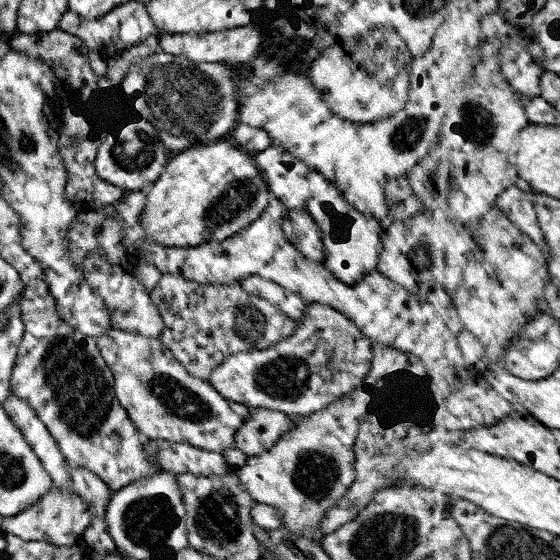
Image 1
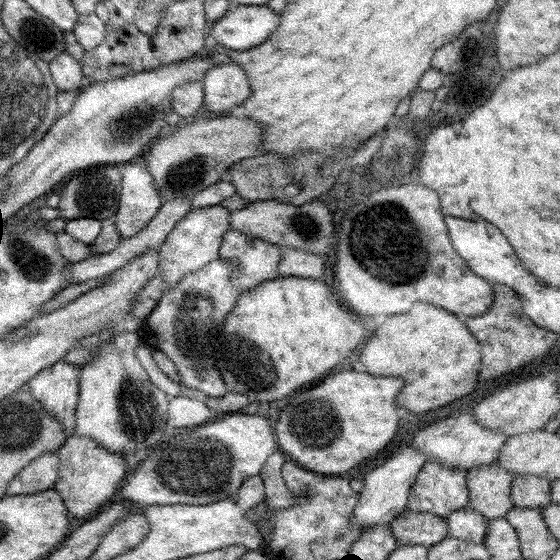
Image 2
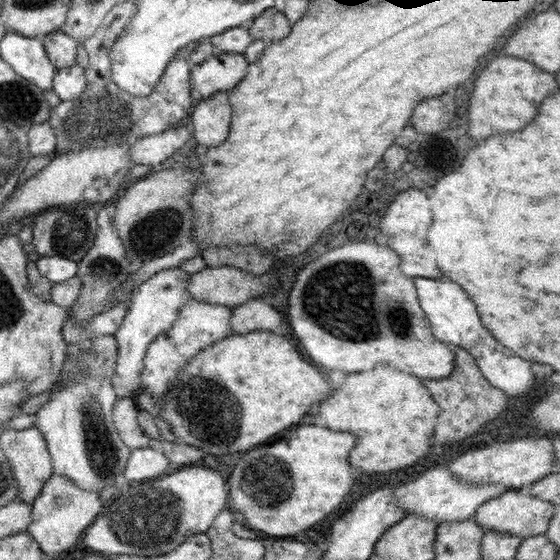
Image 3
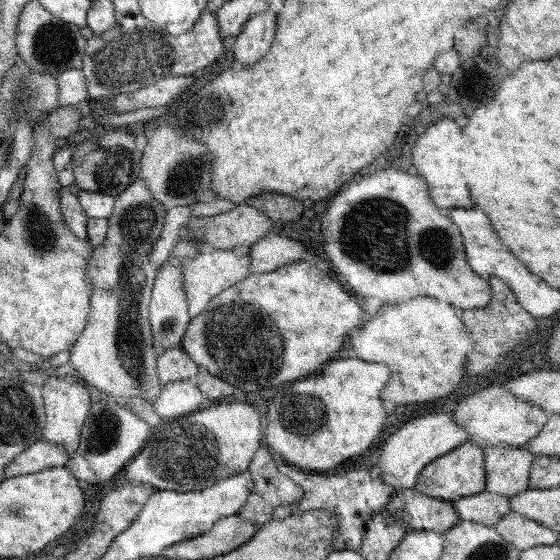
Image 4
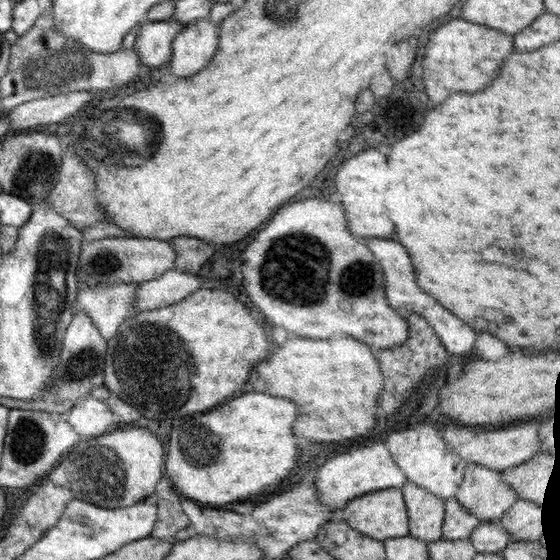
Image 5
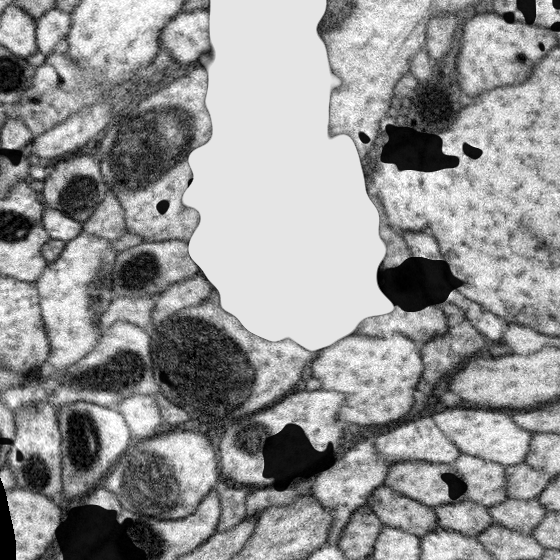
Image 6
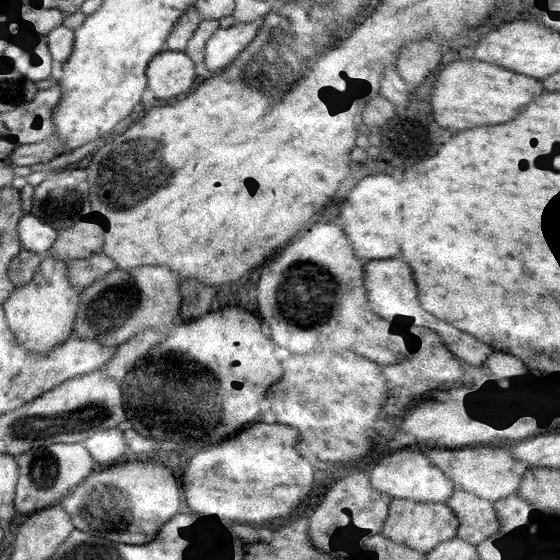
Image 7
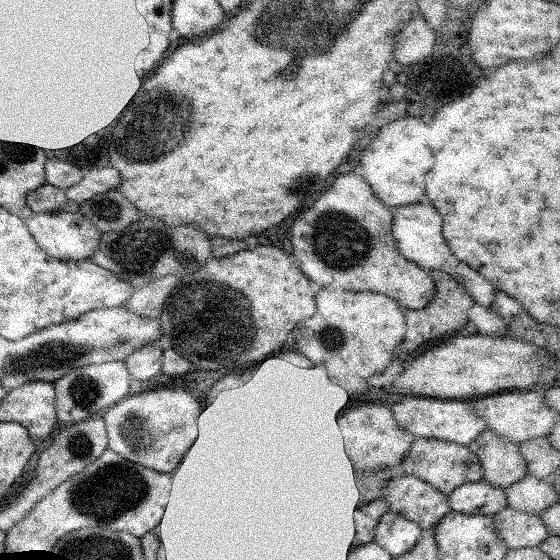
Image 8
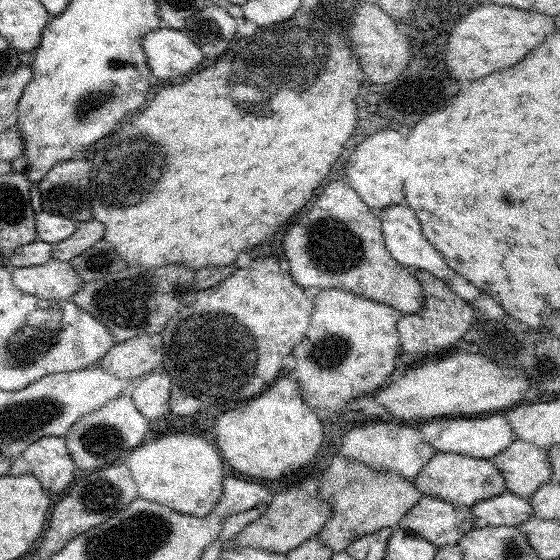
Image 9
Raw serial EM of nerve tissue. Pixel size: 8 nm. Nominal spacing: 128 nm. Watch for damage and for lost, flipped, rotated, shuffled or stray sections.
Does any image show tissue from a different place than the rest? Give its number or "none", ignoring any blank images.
1

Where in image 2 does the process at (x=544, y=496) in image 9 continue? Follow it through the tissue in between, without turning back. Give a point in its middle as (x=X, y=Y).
(x=537, y=545)

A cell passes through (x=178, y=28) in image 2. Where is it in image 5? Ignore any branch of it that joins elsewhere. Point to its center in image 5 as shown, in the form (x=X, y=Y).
(x=44, y=63)

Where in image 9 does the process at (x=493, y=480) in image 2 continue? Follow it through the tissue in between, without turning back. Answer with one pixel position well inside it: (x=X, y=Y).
(x=525, y=469)

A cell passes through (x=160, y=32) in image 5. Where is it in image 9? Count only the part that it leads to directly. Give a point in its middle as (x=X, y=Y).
(x=170, y=52)

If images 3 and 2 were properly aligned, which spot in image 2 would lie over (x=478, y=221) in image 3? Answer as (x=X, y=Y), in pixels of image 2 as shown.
(x=497, y=153)

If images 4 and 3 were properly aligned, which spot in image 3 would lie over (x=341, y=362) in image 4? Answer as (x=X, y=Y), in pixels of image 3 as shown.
(x=299, y=426)

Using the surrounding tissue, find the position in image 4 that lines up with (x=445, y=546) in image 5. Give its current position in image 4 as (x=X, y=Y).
(x=540, y=488)

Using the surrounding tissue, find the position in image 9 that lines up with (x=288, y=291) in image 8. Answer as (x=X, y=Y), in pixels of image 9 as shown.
(x=285, y=306)

